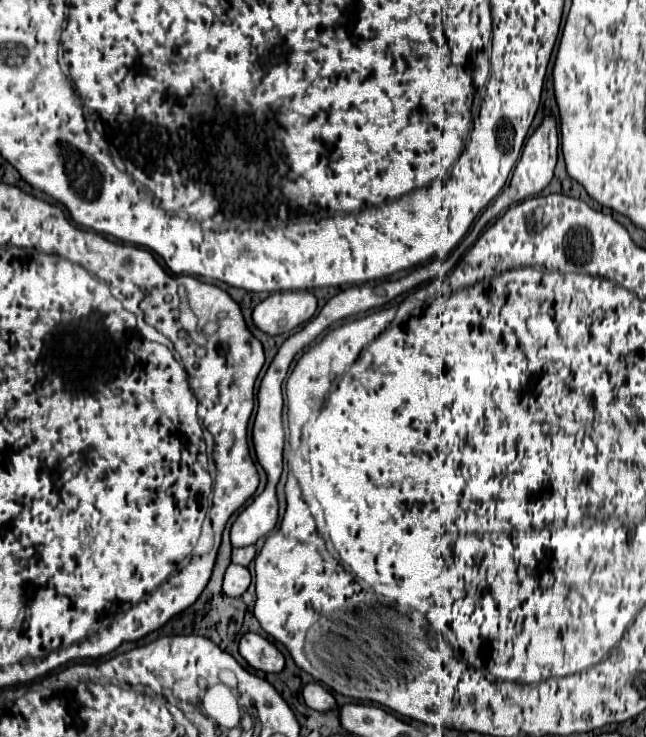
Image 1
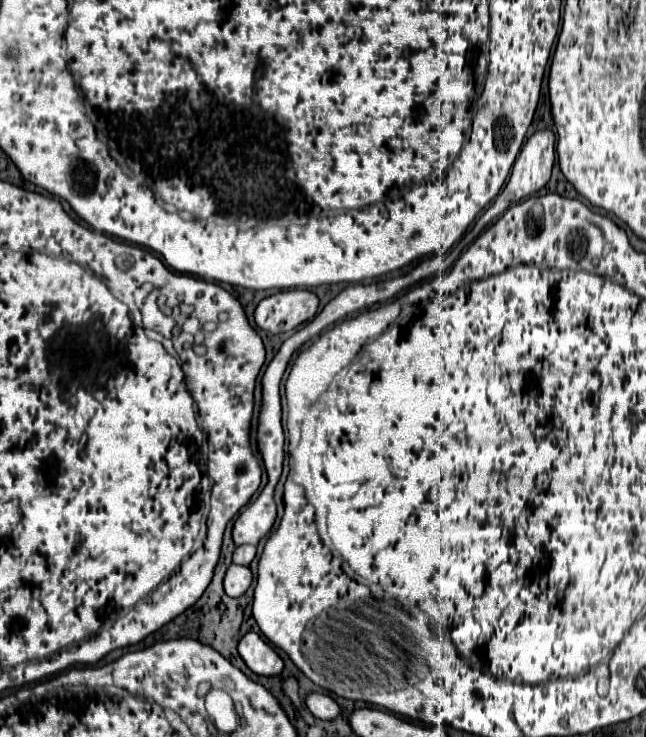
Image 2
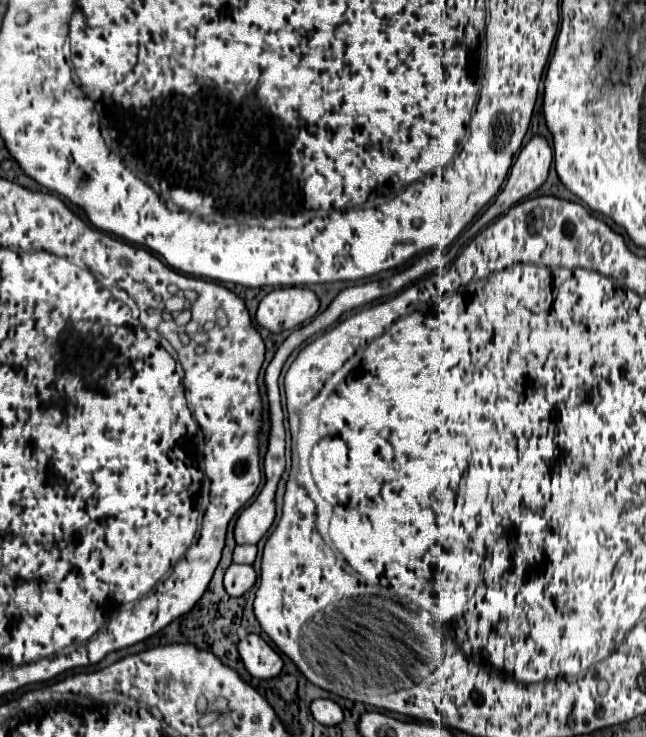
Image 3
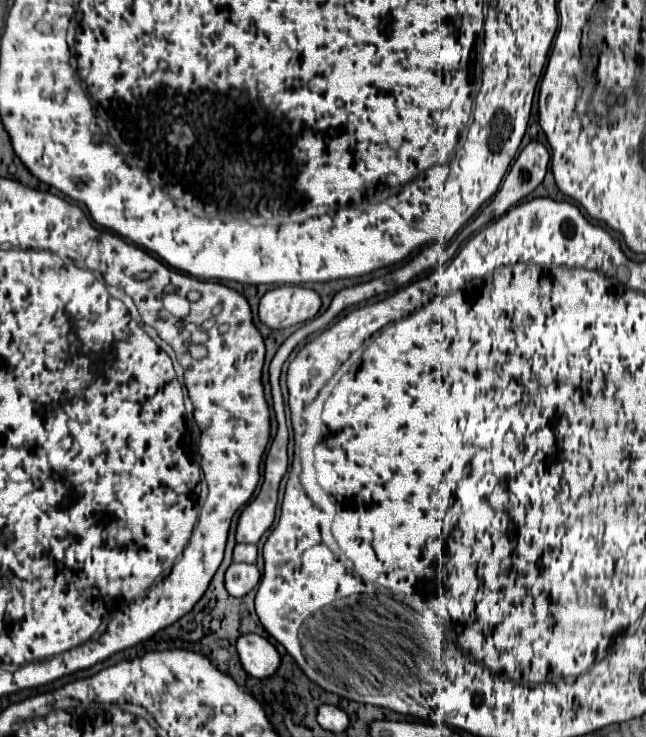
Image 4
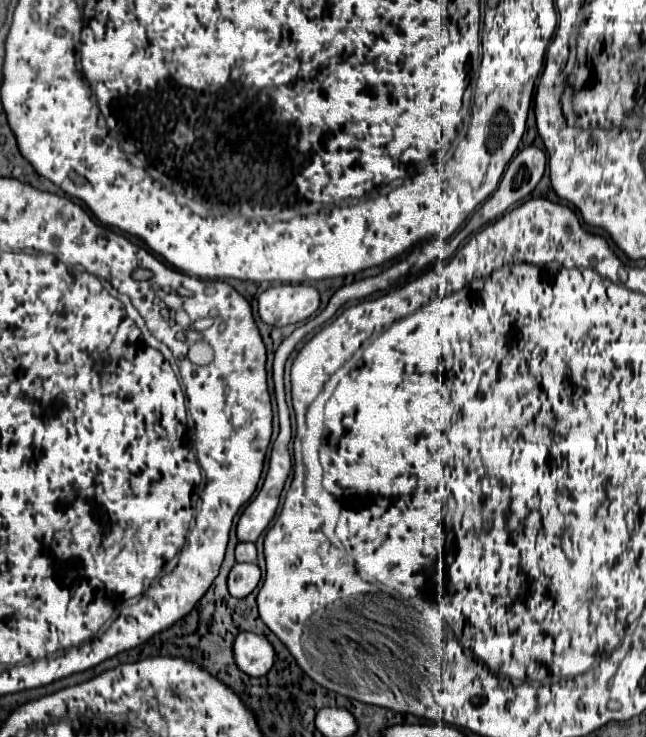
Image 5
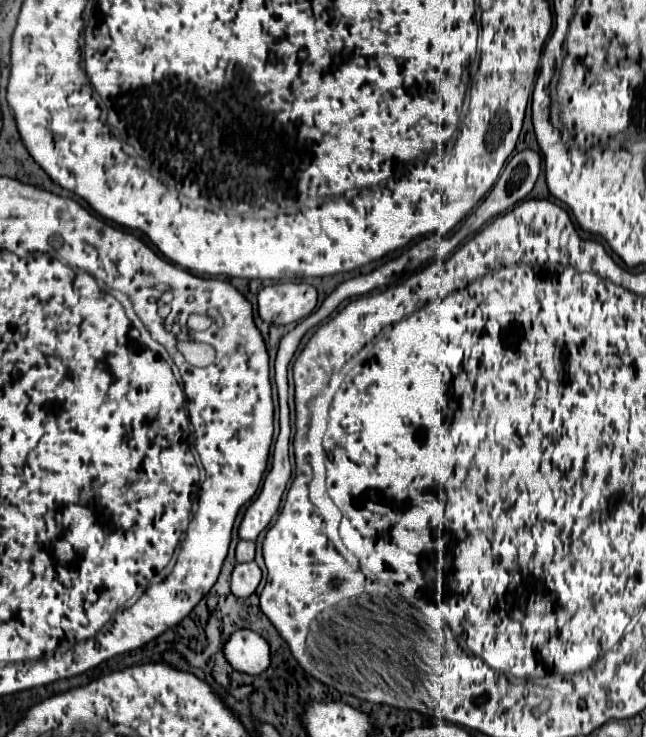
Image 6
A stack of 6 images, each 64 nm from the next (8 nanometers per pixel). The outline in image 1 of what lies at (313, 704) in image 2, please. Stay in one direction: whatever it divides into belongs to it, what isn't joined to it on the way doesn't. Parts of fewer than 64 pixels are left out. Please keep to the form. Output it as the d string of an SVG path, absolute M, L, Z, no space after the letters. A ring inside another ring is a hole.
M316 682L308 684L302 694L304 694L306 706L316 710L316 712L328 712L328 710L332 710L336 706L334 696L322 684L316 684Z

